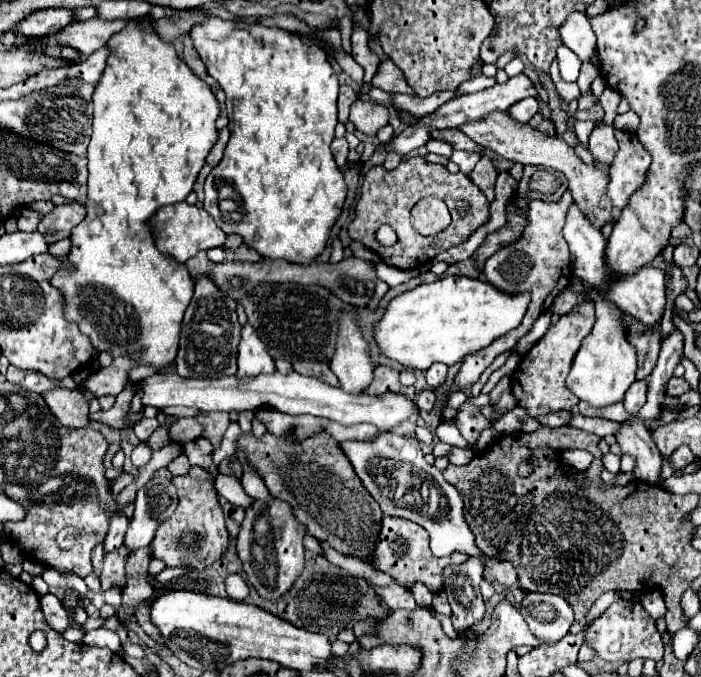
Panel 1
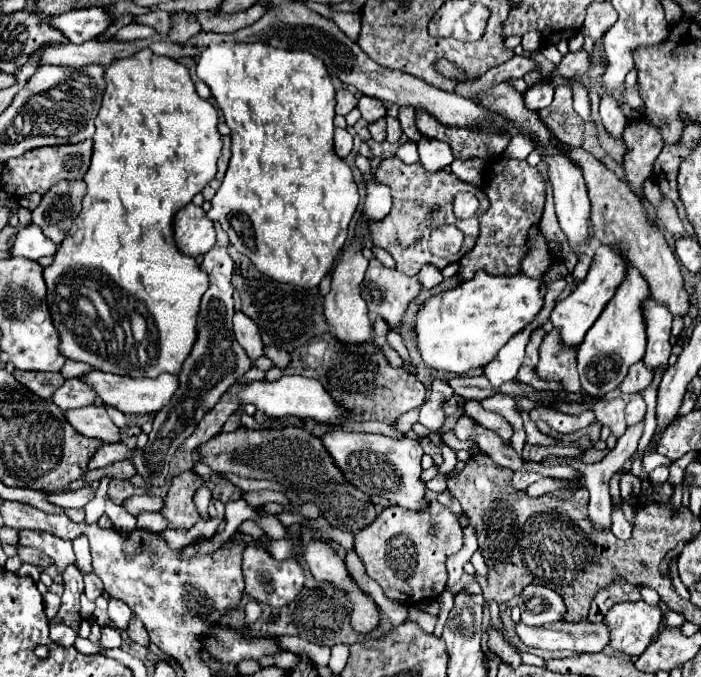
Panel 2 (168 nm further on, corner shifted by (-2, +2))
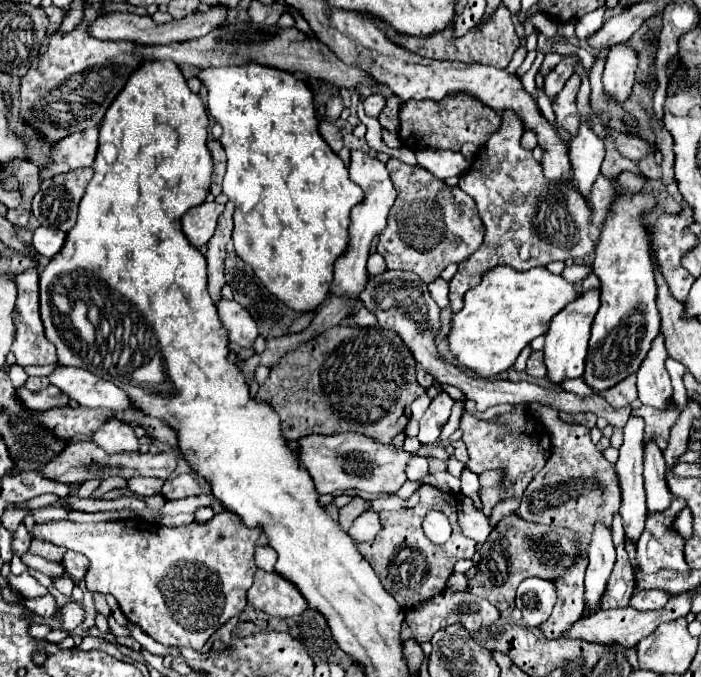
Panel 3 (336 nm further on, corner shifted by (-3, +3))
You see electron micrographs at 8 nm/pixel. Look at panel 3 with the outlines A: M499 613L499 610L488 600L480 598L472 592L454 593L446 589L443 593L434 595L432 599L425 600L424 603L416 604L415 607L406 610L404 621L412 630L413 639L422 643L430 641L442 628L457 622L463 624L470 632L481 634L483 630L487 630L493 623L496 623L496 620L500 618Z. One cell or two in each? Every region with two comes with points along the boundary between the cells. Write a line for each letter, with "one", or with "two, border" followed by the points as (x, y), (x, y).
A: one

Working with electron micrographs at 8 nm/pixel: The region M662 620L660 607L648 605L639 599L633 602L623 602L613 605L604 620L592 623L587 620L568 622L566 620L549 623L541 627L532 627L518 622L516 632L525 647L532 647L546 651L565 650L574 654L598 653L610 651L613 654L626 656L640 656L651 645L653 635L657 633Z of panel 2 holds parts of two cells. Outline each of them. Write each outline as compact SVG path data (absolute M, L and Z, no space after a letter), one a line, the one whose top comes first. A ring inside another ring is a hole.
M639 599L613 605L604 616L609 628L608 651L613 654L640 656L651 645L662 620L660 607Z
M566 620L532 627L518 622L516 632L525 647L546 651L565 650L574 654L607 651L609 628L605 620L592 623L587 620Z

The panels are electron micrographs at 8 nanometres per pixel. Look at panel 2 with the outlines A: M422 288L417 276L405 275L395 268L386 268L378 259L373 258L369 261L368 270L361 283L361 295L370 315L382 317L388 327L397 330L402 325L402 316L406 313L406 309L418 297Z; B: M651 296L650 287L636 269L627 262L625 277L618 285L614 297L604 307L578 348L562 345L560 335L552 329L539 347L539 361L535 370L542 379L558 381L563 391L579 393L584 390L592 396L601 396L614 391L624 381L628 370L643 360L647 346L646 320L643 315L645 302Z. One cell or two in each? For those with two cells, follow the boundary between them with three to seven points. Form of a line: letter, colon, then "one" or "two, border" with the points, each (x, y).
A: one
B: two, border (577, 348), (576, 367), (581, 389)

